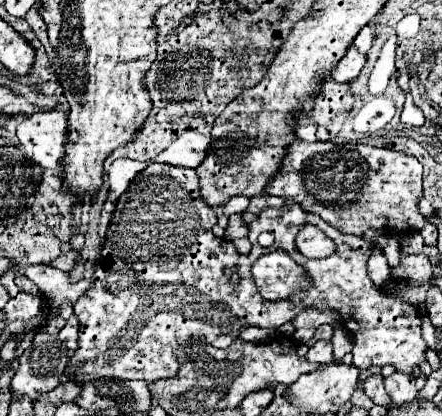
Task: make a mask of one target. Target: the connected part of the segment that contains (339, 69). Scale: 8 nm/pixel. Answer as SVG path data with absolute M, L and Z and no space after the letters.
M355 46L349 48L349 52L335 64L335 68L331 70L331 76L333 80L337 82L351 82L359 76L361 68L365 66L365 54L359 52Z

